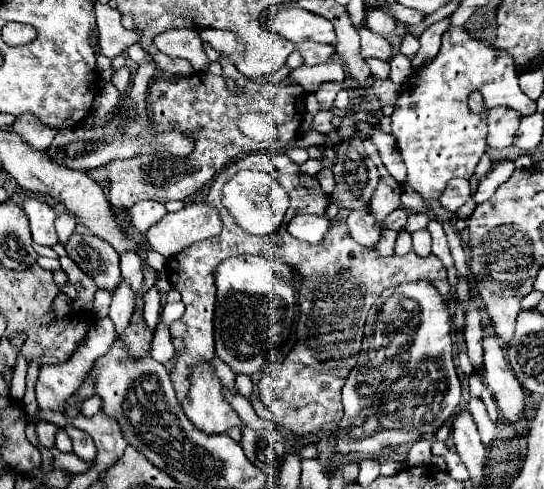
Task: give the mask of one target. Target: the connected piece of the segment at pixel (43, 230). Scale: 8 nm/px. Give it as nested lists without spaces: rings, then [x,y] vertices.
[[[31,197],[31,199],[23,201],[23,209],[25,209],[29,223],[31,223],[33,243],[45,245],[45,247],[53,247],[55,243],[59,243],[59,237],[53,227],[53,223],[57,219],[57,213],[53,211],[53,207]]]

